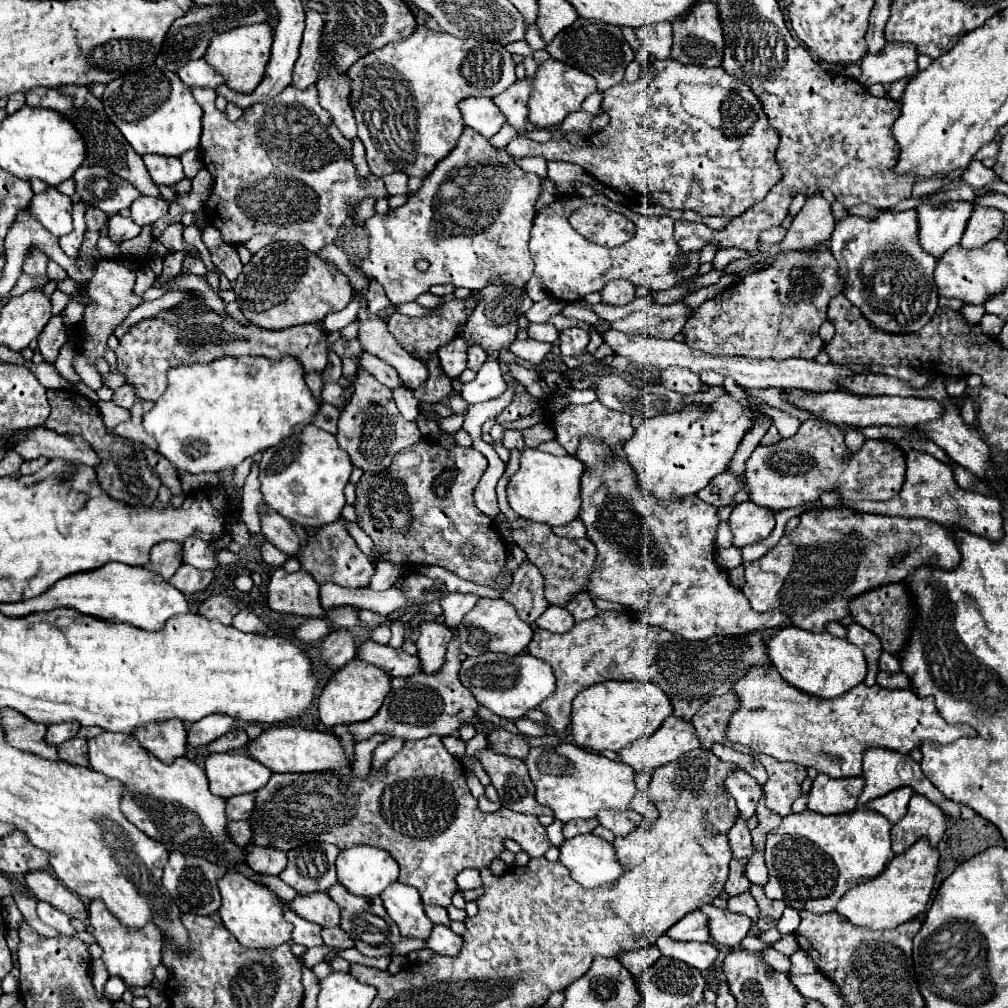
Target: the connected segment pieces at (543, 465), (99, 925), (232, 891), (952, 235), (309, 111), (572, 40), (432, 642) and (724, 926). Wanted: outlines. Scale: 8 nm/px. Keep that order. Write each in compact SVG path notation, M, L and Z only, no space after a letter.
M525 448L521 454L521 468L511 476L507 486L507 498L511 508L531 522L541 522L549 526L565 526L579 516L581 496L579 478L583 474L583 464L575 456L551 456L533 448Z
M91 900L89 904L89 918L91 926L95 928L93 936L97 944L103 948L103 962L111 976L119 976L125 980L127 986L149 986L153 980L153 968L161 964L161 948L163 948L163 934L159 934L157 926L145 926L143 930L131 930L123 926L99 900Z
M227 872L223 878L219 878L219 892L221 892L219 914L223 918L223 924L239 940L241 946L275 948L291 940L293 926L283 918L281 902L267 886L251 882L243 874Z
M947 202L941 206L921 204L917 212L919 212L919 242L925 252L939 258L947 248L959 244L967 220L971 218L973 204L971 202Z
M287 86L271 102L255 104L243 112L235 122L229 122L223 112L215 108L215 90L191 88L193 98L203 108L203 134L201 134L201 158L205 168L213 176L213 192L205 204L205 214L211 226L221 232L227 244L245 244L255 234L269 234L275 240L299 242L311 252L319 252L329 244L335 244L337 230L347 220L347 200L367 196L389 196L383 180L369 174L367 180L357 180L355 166L351 164L351 142L341 136L327 110L321 108L317 88L295 90Z
M577 18L567 30L559 32L553 38L553 42L547 46L547 52L555 60L561 60L569 66L575 66L591 74L597 80L599 92L605 92L607 88L619 84L623 80L625 66L635 58L635 52L629 48L619 26L611 26L595 20L583 20L583 18Z
M421 622L421 636L417 640L417 656L421 662L421 672L437 674L445 662L447 642L451 642L453 632L445 624Z
M713 904L703 906L701 912L709 920L711 938L723 946L739 946L751 928L751 920L747 916L715 908Z

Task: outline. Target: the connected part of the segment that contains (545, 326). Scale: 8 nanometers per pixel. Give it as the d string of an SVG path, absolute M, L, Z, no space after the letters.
M531 322L531 324L527 326L527 334L529 334L529 338L533 338L533 340L549 342L549 344L553 344L553 342L559 338L559 332L555 330L555 326L553 326L551 322L543 322L543 324Z

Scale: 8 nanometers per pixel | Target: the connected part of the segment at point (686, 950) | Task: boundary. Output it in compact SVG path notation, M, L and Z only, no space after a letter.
M663 934L655 944L663 952L663 956L687 962L689 966L693 966L697 970L711 968L719 956L719 950L711 942L703 942L703 944L699 944L699 942L675 942Z

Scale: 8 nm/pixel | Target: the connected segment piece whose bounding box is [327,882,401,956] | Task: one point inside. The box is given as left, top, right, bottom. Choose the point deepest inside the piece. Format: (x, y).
(364, 919)

